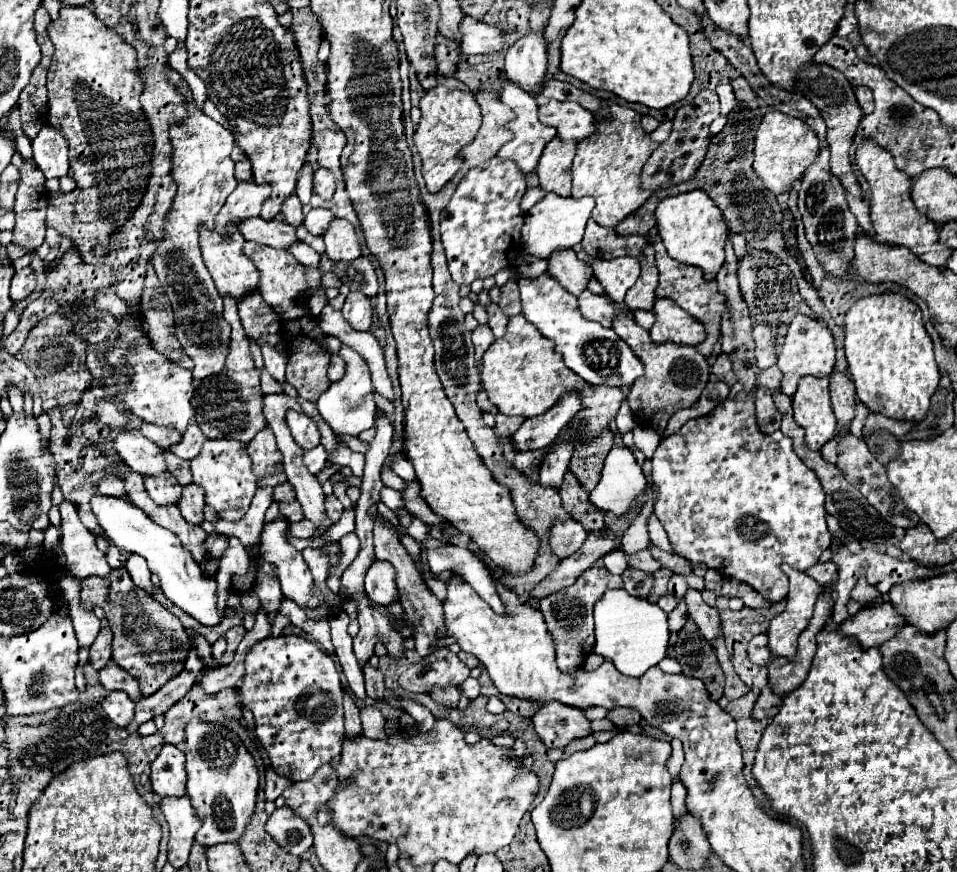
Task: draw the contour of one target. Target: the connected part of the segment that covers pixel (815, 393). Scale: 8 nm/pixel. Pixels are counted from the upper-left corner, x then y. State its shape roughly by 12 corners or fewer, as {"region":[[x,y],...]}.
{"region":[[802,377],[794,419],[810,449],[836,435],[828,377]]}

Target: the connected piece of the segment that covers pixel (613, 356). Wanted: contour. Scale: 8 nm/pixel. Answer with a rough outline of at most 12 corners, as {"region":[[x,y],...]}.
{"region":[[512,277],[522,313],[592,385],[632,385],[644,367],[588,321],[554,277]]}

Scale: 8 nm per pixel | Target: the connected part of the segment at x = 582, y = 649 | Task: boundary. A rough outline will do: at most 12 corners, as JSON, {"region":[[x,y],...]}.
{"region":[[590,567],[540,601],[562,671],[592,653],[594,603],[622,577]]}

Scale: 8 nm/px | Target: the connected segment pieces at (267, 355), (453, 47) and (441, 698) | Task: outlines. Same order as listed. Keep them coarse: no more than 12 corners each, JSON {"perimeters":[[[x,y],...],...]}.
{"perimeters":[[[262,347],[264,365],[284,385],[286,357],[274,347]],[[436,37],[438,75],[452,77],[460,63],[460,47]],[[434,689],[430,693],[438,705],[456,709],[458,689]]]}

